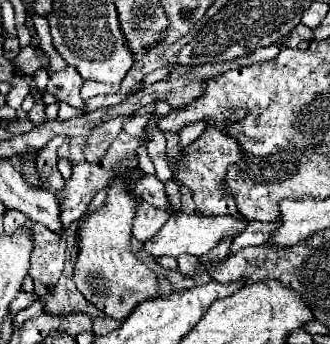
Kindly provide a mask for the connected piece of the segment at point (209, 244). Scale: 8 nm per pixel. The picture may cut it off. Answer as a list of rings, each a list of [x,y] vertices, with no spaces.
[[[171,214],[167,224],[155,234],[155,238],[147,240],[145,250],[149,256],[173,256],[179,258],[181,254],[191,254],[191,256],[203,256],[209,250],[213,250],[221,240],[235,238],[239,236],[245,228],[249,226],[249,220],[245,216],[203,216],[203,214]]]

